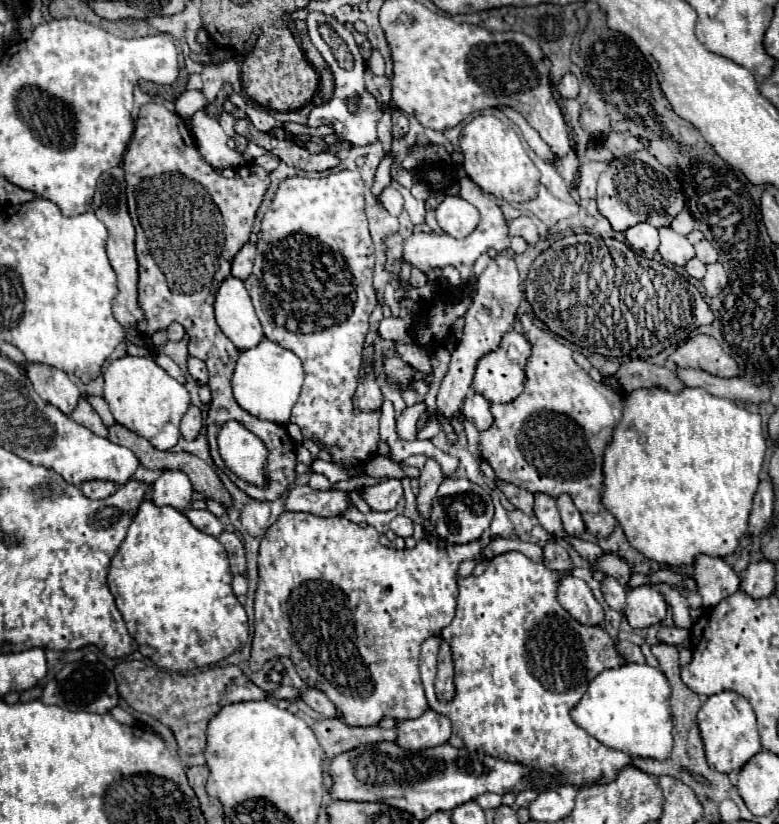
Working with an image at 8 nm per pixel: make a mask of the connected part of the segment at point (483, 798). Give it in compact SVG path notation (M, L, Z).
M481 794L481 796L477 796L477 804L481 806L481 808L499 808L501 806L501 796L497 796L497 794Z

